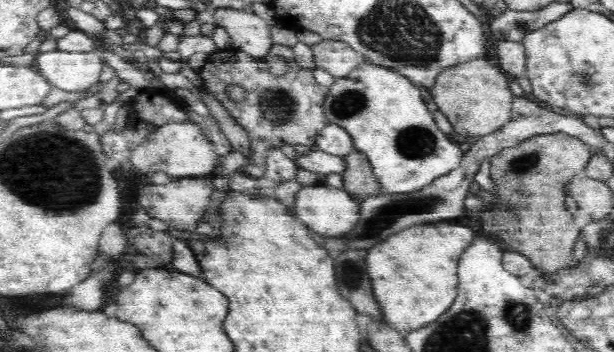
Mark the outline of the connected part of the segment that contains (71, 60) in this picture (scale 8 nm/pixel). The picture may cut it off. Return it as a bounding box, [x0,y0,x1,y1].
[33,49,105,92]

